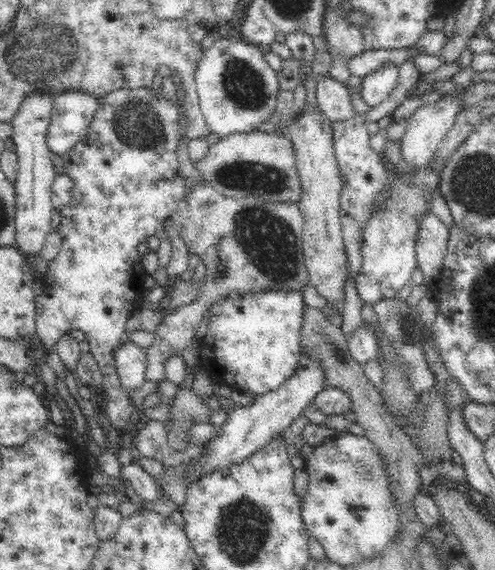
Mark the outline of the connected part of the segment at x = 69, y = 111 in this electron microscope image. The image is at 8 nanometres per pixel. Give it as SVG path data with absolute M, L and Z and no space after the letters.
M72 90L56 93L52 102L46 145L50 153L61 157L86 138L99 104L86 91Z

